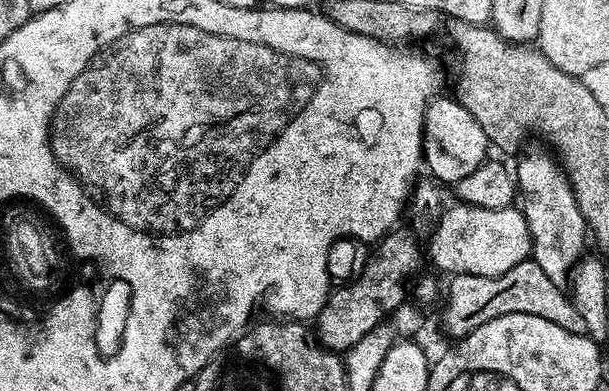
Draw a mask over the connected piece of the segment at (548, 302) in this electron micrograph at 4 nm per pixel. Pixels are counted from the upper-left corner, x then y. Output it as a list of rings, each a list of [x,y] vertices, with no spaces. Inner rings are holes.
[[[533,260],[517,264],[517,268],[509,268],[509,272],[501,272],[501,276],[473,276],[457,274],[450,279],[451,284],[445,288],[443,306],[443,326],[452,334],[452,339],[463,338],[473,328],[481,328],[489,320],[497,316],[510,314],[528,314],[541,316],[541,320],[550,320],[565,332],[586,334],[585,319],[581,312],[572,304],[564,287],[553,284],[545,272]],[[447,298],[447,303],[446,302]]]

